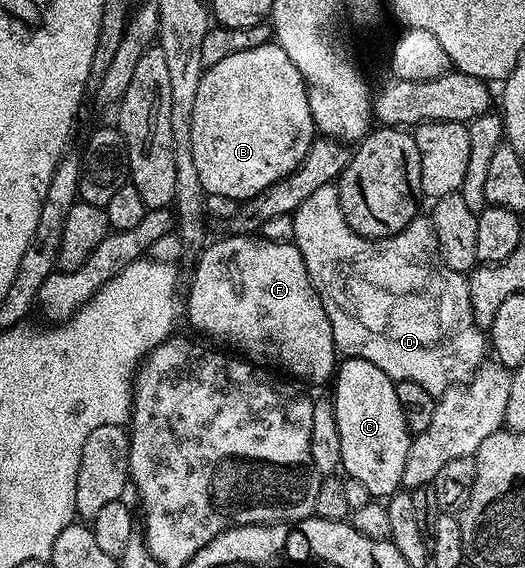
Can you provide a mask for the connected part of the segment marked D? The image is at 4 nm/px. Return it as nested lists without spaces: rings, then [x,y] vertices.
[[[331,183],[314,190],[314,194],[310,194],[310,198],[306,198],[306,202],[302,202],[302,206],[298,206],[298,210],[292,213],[290,223],[292,223],[293,236],[291,239],[302,254],[302,262],[306,262],[306,274],[310,274],[310,282],[314,286],[318,298],[322,298],[326,318],[330,318],[337,353],[354,360],[374,362],[374,366],[378,366],[378,370],[385,372],[392,381],[409,380],[416,382],[422,386],[422,390],[426,390],[434,397],[439,397],[448,389],[463,385],[471,380],[474,373],[480,369],[480,365],[485,363],[486,336],[474,322],[474,314],[470,306],[470,290],[465,273],[455,272],[444,267],[444,259],[440,256],[436,231],[427,215],[417,215],[416,219],[410,222],[410,226],[406,226],[406,230],[402,230],[398,234],[387,236],[381,240],[371,240],[365,236],[360,236],[354,230],[350,230],[350,226],[346,222],[346,214],[342,214],[339,187],[335,183]]]

